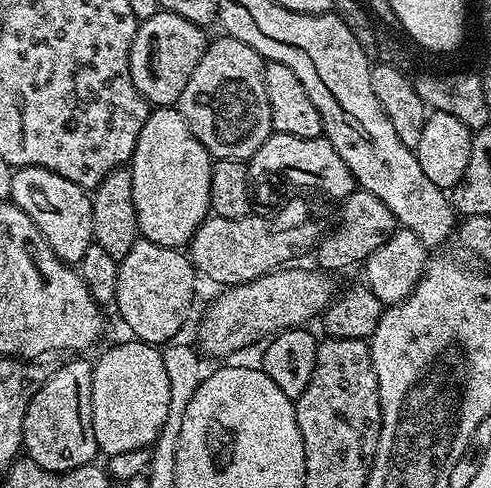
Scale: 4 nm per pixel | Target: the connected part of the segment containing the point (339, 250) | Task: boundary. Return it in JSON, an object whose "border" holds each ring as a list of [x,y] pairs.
{"border":[[[357,188],[349,197],[343,198],[340,205],[340,222],[333,229],[325,232],[319,245],[314,250],[315,264],[321,270],[348,269],[351,265],[359,266],[368,260],[368,256],[378,247],[382,247],[385,237],[396,232],[398,222],[396,216],[378,199],[378,195],[370,195],[370,191]]]}

